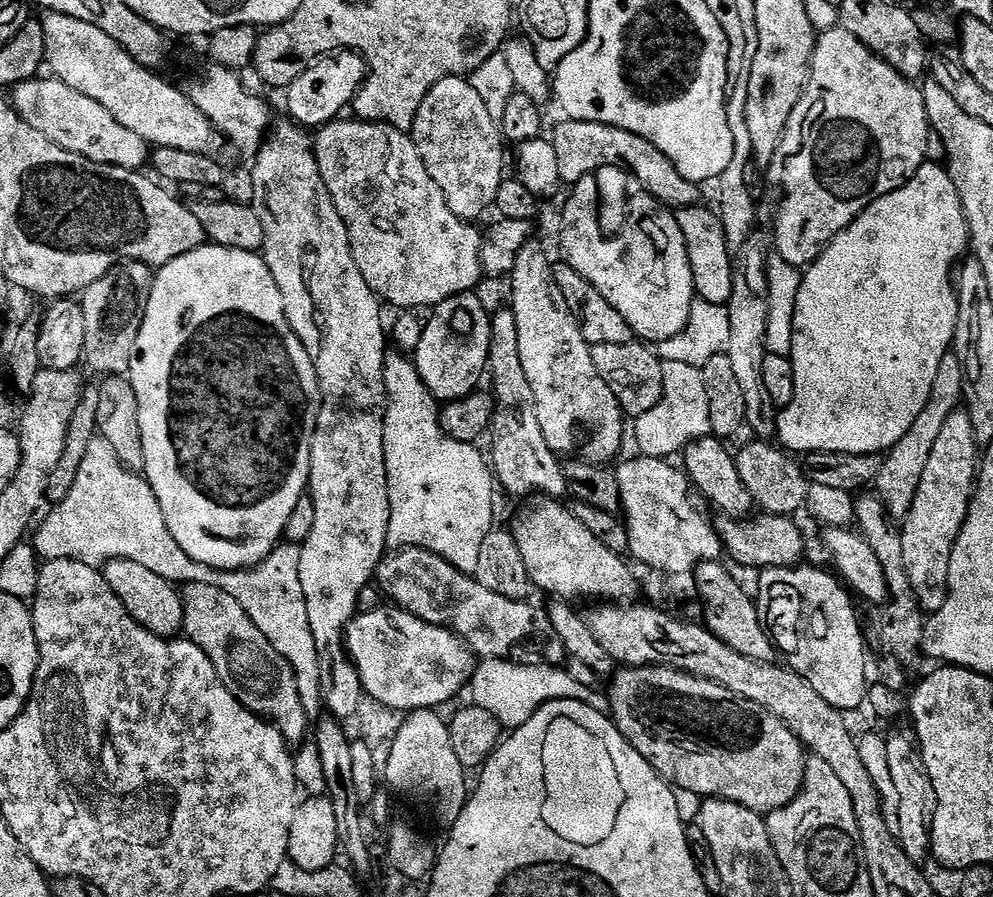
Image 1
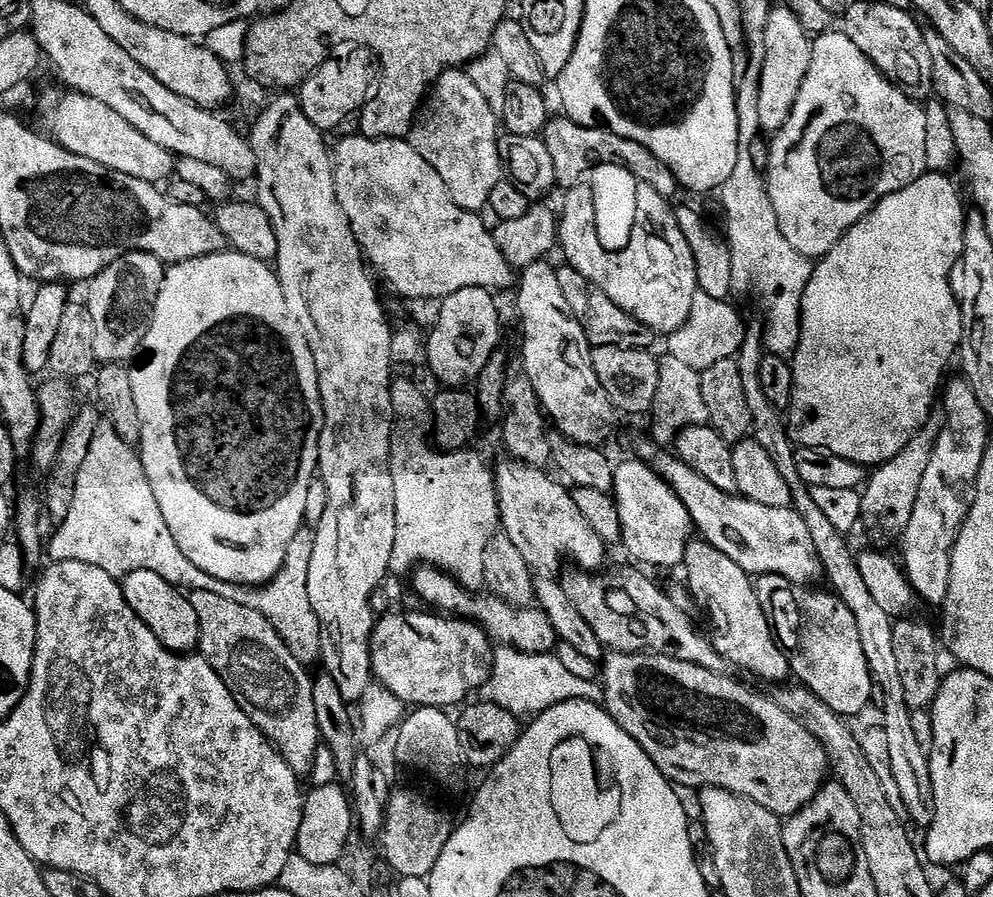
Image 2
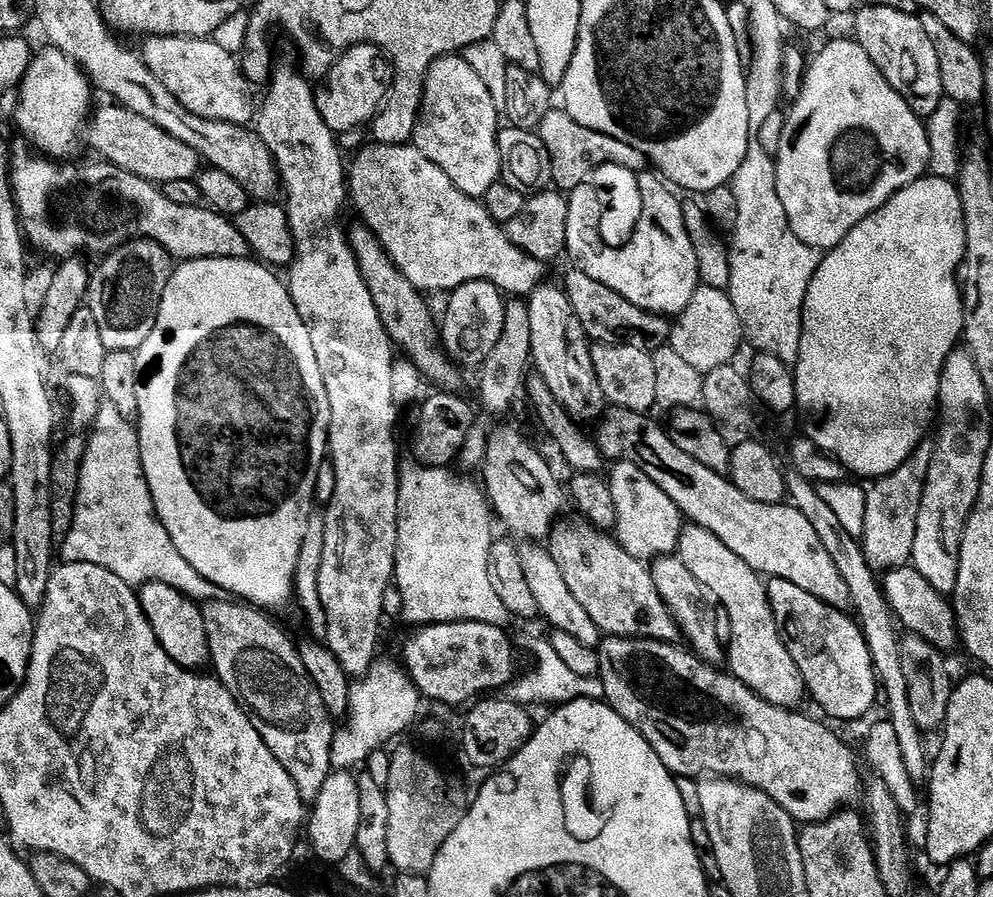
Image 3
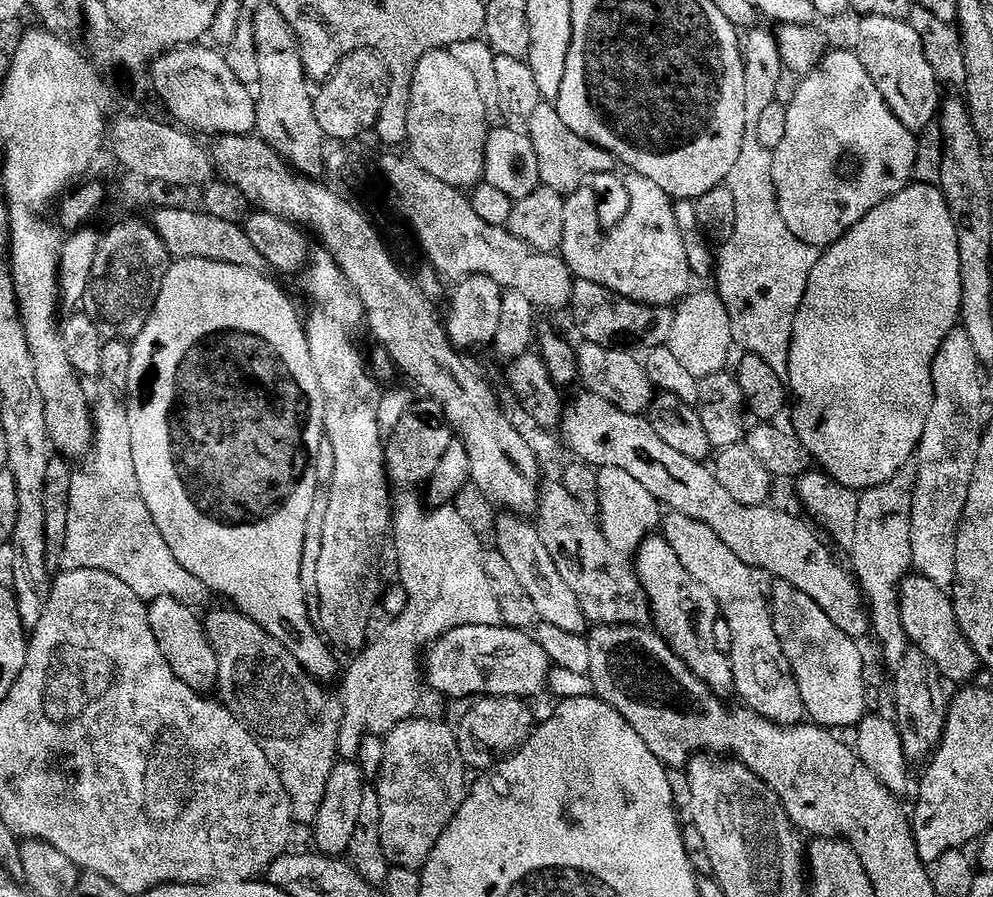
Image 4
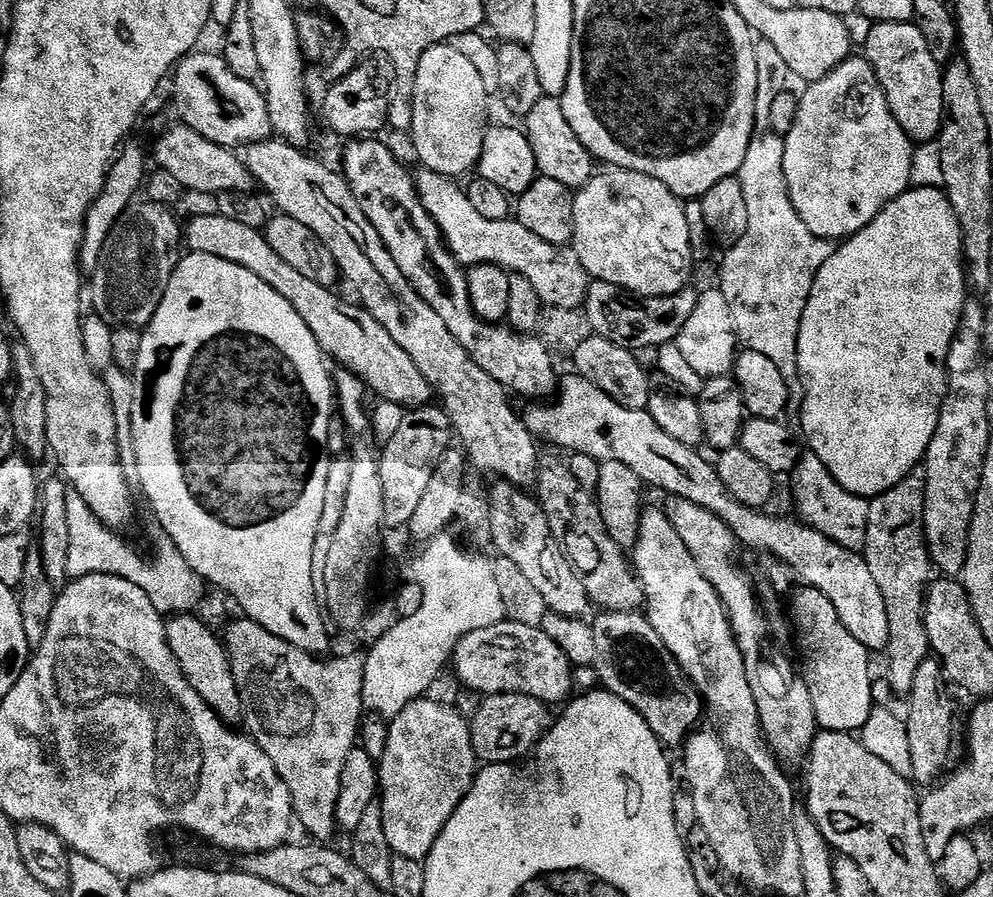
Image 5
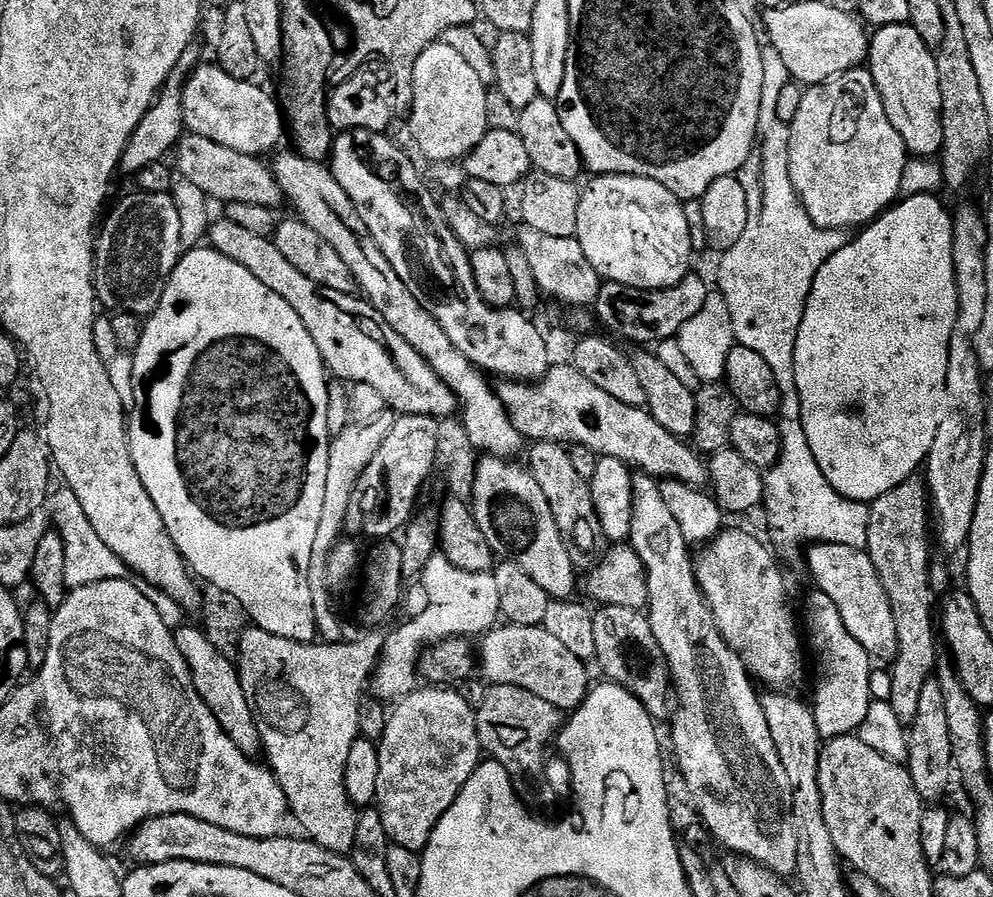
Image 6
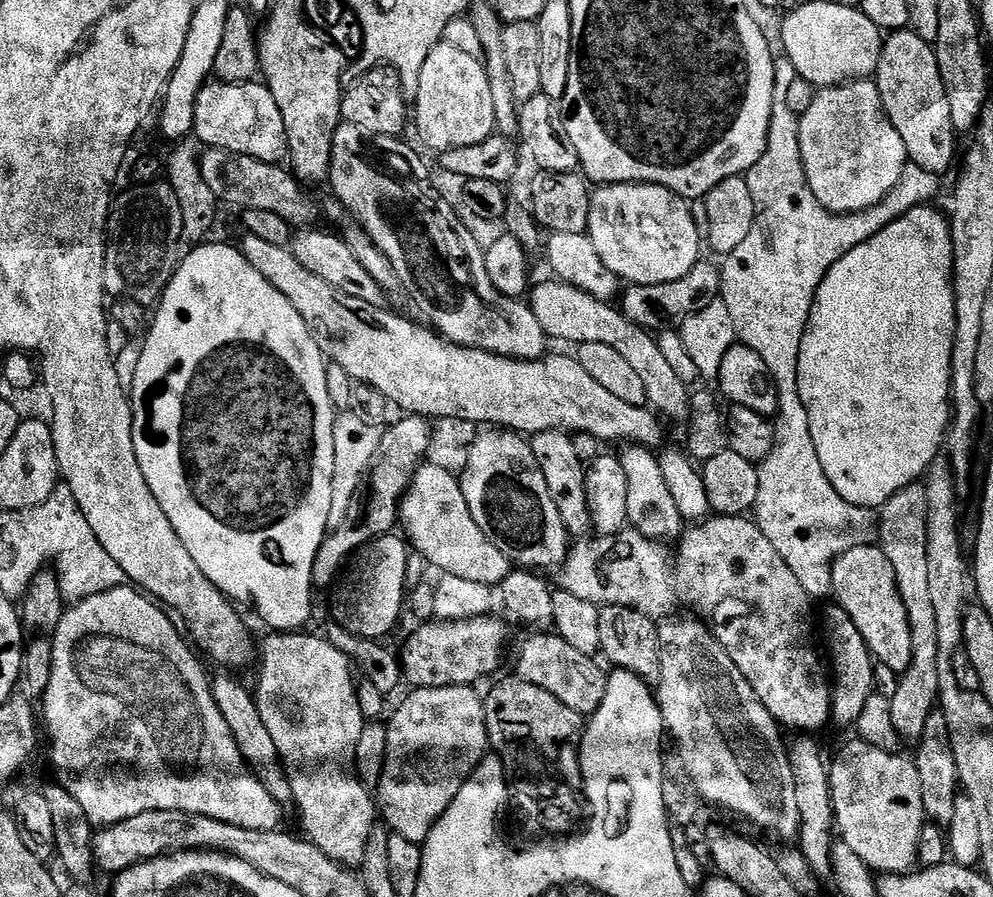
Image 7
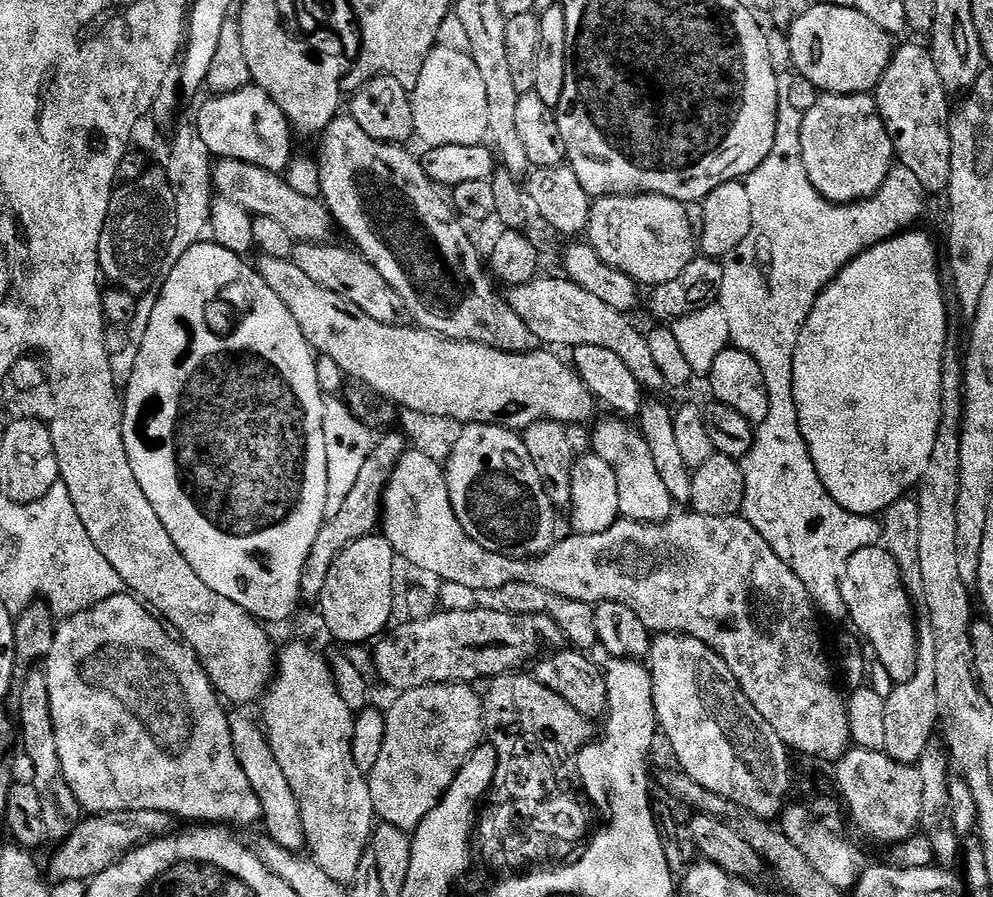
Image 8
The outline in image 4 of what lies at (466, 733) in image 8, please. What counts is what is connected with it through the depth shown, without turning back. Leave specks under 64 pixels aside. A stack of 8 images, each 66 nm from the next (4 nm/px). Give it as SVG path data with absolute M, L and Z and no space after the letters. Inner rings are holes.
M403 720L394 730L387 733L384 744L384 757L380 760L380 781L374 790L380 799L382 810L382 842L393 857L401 856L404 862L423 862L434 850L438 838L450 826L458 810L466 802L470 791L470 765L465 749L460 749L456 732L444 720Z

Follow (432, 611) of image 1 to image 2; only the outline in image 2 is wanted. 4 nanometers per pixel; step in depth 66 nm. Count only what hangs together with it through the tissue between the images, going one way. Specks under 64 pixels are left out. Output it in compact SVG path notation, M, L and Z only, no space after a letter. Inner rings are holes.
M431 566L417 567L411 573L410 579L417 598L424 603L421 605L437 613L447 614L452 618L463 618L479 625L484 629L489 641L497 645L516 648L519 652L530 654L551 653L557 647L558 637L554 626L550 626L550 618L546 618L546 614L540 611L539 607L515 608L506 601L499 600L497 596L473 594L469 589L463 588L453 576Z

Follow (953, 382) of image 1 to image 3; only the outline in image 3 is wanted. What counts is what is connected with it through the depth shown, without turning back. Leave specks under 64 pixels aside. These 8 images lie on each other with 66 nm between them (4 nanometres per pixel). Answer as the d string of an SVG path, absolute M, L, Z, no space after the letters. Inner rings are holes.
M931 439L921 440L907 461L888 476L879 477L873 488L867 489L866 518L862 547L868 565L877 573L889 572L891 568L905 567L912 559L914 530L918 522L920 495L930 470L934 444Z

